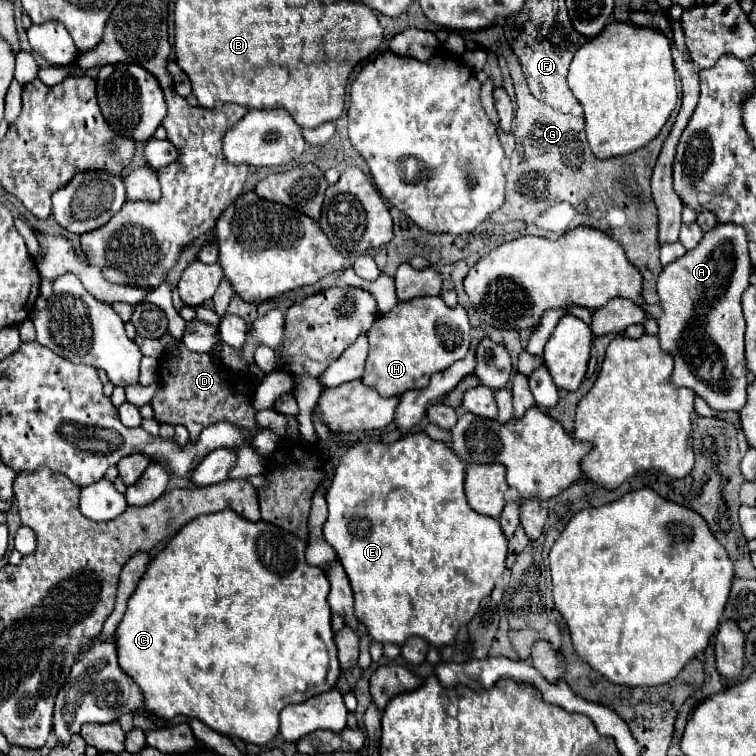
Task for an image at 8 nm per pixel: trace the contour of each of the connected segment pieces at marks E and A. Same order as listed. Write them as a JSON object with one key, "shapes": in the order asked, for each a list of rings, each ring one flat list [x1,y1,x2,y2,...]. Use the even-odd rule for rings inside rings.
{"shapes":[[[413,433,405,435,395,443,383,445,383,443,359,443,347,449,347,453,341,457,335,475,331,479,331,485,325,493,327,505,329,505,329,517,323,525,325,541,335,547,337,557,351,581,353,593,355,593,355,615,365,625,367,635,371,641,377,643,395,643,403,645,409,637,417,635,429,641,433,647,445,647,455,645,455,635,459,633,461,625,469,623,475,613,479,611,479,605,485,597,491,595,495,587,495,579,505,571,505,559,507,559,507,537,499,525,497,519,479,515,473,511,465,499,465,465,463,461,441,441,433,441,427,433]],[[717,223,695,249,669,263,657,279,663,307,663,315,657,319,659,341,661,349,675,359,671,381,675,387,695,391,715,411,741,411,747,399,741,295,749,285,749,275,751,261,745,231,731,223]]]}

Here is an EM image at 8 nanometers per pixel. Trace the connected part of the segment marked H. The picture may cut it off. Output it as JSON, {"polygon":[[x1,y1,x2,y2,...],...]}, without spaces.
{"polygon":[[415,297,407,303,401,303,391,313,381,315,369,329,369,355,361,381,383,397,397,397,407,389,423,389,433,373,445,371,455,361,467,355,471,343,469,329,471,325,467,319,467,311,459,305,455,309,449,309,441,297]]}

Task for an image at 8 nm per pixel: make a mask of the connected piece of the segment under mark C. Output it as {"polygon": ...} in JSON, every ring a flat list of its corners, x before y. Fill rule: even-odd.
{"polygon":[[231,509,217,511,215,515,201,515,189,521,187,525,183,525,183,529,179,529,177,535,171,539,171,547,165,547,149,561,143,577,139,579,133,595,129,597,127,611,115,631,119,665,123,673,127,673,137,683,137,687,143,693,143,703,153,715,161,719,173,719,175,715,195,717,221,735,239,737,245,743,265,745,279,731,279,711,285,705,299,703,313,695,329,691,337,683,341,669,339,669,337,647,331,631,331,611,327,603,329,589,331,585,327,581,325,571,321,567,307,565,305,543,293,533,287,533,285,529,279,529,277,525,271,525,267,521,251,523]]}

